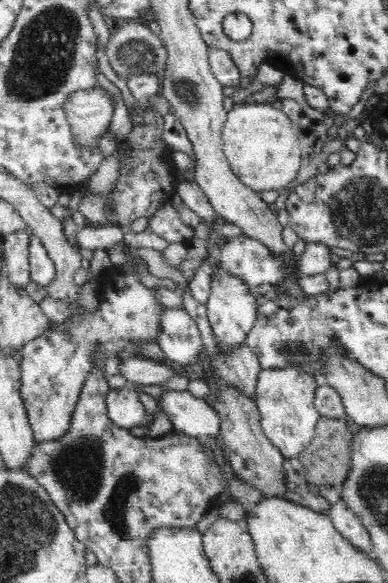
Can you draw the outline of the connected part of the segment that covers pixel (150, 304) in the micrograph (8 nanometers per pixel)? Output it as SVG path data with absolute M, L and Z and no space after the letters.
M131 252L123 253L123 262L119 264L119 268L113 268L113 265L95 278L98 284L96 295L99 303L93 312L79 305L74 314L65 318L62 324L56 328L48 326L45 330L41 330L33 340L25 342L21 348L23 355L21 395L27 408L28 422L32 427L35 443L60 438L67 431L81 388L99 363L115 356L137 355L137 348L141 344L158 343L162 318L171 309L160 298L160 292L166 288L158 285L149 288L139 280L139 274L143 270L143 260Z

